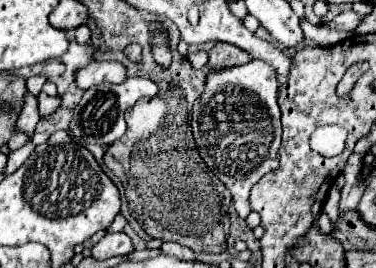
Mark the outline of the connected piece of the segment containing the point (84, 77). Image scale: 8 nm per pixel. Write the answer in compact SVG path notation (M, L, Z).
M91 62L91 64L83 66L81 70L77 70L75 84L81 90L89 90L91 86L97 86L103 82L119 84L125 78L127 78L125 66L119 62Z

